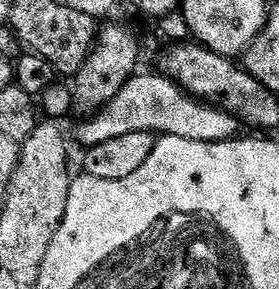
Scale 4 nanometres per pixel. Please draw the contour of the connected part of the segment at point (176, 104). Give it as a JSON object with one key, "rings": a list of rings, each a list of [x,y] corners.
{"rings":[[[134,74],[115,94],[115,98],[102,108],[92,113],[89,120],[77,136],[81,139],[82,149],[88,150],[99,146],[103,142],[112,142],[114,138],[123,138],[127,134],[147,132],[150,134],[164,134],[187,138],[191,142],[223,142],[238,139],[239,122],[231,114],[222,112],[220,108],[213,108],[209,104],[202,104],[193,96],[188,96],[173,80],[168,80],[163,74],[157,76],[141,76]]]}

